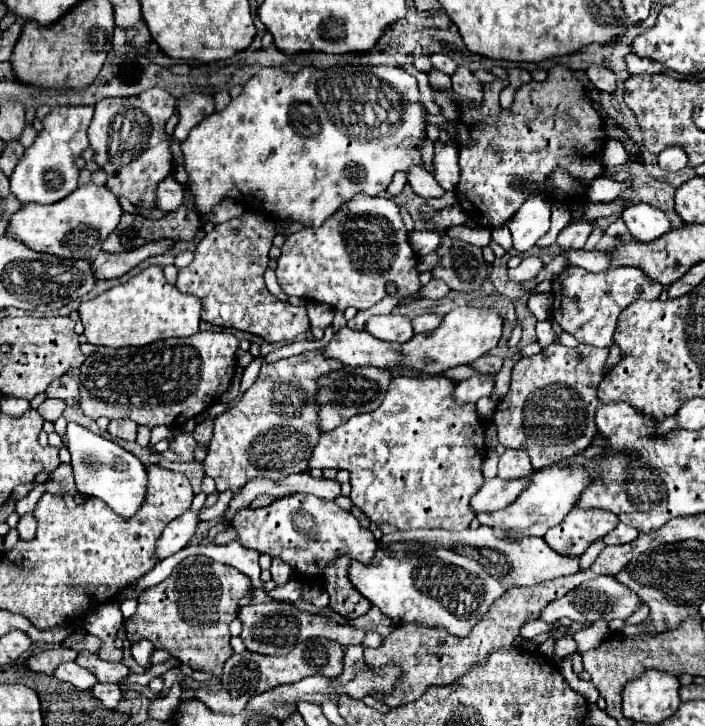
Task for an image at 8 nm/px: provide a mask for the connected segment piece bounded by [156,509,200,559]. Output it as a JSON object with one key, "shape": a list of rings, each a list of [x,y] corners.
{"shape":[[[192,509],[182,513],[182,517],[170,521],[170,525],[166,525],[166,529],[158,541],[156,557],[166,559],[166,557],[178,553],[182,547],[186,547],[198,529],[198,523],[200,523],[198,511],[192,511]]]}

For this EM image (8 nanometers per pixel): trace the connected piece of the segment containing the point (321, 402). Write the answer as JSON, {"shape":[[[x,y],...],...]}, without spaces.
{"shape":[[[340,367],[336,371],[326,373],[326,377],[318,379],[318,429],[320,433],[328,433],[350,417],[360,413],[370,413],[380,407],[384,393],[392,381],[392,375],[378,367]]]}

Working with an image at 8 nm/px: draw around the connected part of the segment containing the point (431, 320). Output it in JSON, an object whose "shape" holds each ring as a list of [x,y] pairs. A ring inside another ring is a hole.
{"shape":[[[420,315],[420,317],[414,317],[412,319],[412,329],[414,329],[414,333],[424,333],[424,331],[432,331],[432,329],[436,329],[438,327],[438,323],[440,323],[440,315]]]}

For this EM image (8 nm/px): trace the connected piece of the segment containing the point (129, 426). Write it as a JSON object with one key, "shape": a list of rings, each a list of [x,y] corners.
{"shape":[[[124,419],[124,421],[110,421],[108,425],[108,433],[112,437],[118,437],[118,439],[124,439],[124,441],[134,441],[136,439],[136,423],[130,421],[130,419]]]}

